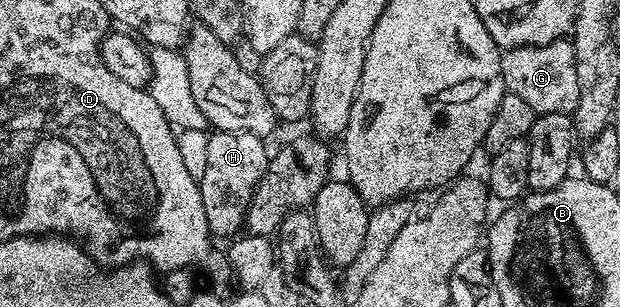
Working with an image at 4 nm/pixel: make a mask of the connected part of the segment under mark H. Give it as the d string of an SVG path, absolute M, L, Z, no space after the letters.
M213 131L208 137L206 146L206 172L198 183L202 194L202 206L206 210L206 222L209 233L213 237L228 236L232 238L244 228L244 215L248 213L248 203L262 178L262 174L268 169L270 159L269 149L264 149L265 141L259 136L249 132L222 132Z

